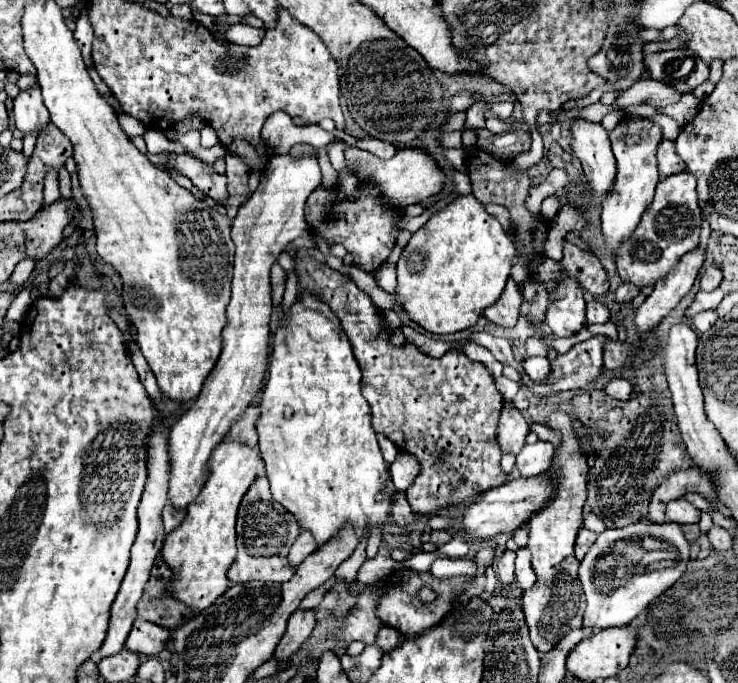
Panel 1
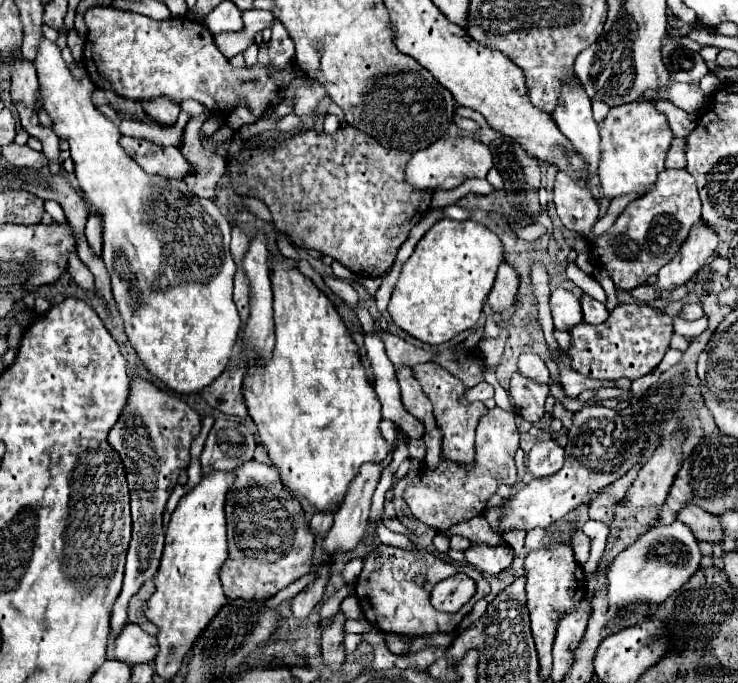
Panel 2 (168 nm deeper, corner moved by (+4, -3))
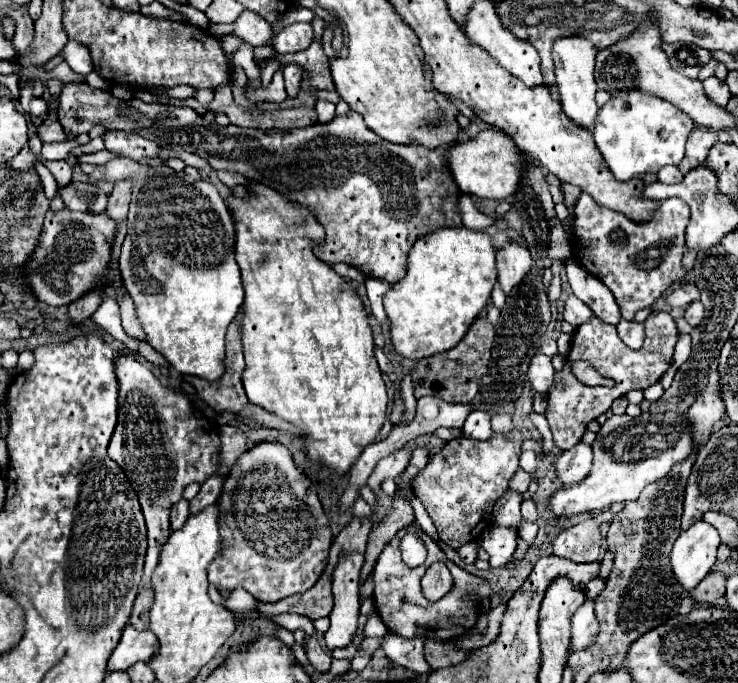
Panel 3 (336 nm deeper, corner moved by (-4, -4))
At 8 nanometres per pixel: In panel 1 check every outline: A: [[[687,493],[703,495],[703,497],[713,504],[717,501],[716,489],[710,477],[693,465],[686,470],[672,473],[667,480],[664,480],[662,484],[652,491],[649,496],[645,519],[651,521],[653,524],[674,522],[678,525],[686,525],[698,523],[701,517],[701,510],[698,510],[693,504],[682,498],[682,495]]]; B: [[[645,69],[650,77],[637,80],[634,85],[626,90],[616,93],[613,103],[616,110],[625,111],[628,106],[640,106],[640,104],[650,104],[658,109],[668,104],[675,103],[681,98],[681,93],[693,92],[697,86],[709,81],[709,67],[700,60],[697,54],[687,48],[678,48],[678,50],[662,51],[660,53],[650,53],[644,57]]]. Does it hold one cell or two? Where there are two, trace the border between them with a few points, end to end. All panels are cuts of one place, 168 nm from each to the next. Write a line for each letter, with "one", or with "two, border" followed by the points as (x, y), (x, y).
A: two, border (681, 497), (672, 499), (664, 507), (664, 516), (667, 522)
B: two, border (649, 77), (662, 81), (680, 93)

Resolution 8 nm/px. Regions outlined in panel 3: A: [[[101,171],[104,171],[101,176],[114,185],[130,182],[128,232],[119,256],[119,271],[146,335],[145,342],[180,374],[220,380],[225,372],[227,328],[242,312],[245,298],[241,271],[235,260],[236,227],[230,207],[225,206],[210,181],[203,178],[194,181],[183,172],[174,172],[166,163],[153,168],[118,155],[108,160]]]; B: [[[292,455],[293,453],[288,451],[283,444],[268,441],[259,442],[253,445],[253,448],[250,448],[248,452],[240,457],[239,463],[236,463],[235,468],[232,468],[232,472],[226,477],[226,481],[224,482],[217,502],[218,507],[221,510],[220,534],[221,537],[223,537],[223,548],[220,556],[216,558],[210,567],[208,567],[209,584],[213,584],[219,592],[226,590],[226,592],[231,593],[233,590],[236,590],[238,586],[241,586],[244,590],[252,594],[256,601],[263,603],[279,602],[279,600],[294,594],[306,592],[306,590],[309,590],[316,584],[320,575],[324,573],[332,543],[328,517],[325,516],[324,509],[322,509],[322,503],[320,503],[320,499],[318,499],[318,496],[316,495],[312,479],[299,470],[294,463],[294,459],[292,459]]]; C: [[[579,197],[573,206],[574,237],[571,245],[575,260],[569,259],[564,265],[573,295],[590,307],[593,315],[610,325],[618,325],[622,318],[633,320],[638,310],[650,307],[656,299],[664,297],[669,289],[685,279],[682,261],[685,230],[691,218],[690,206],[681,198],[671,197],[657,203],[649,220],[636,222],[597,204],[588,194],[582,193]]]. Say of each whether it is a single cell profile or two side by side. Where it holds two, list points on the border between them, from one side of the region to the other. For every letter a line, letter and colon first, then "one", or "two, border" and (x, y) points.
A: one
B: one
C: two, border (574, 260), (595, 275), (609, 289), (616, 300), (622, 317)

